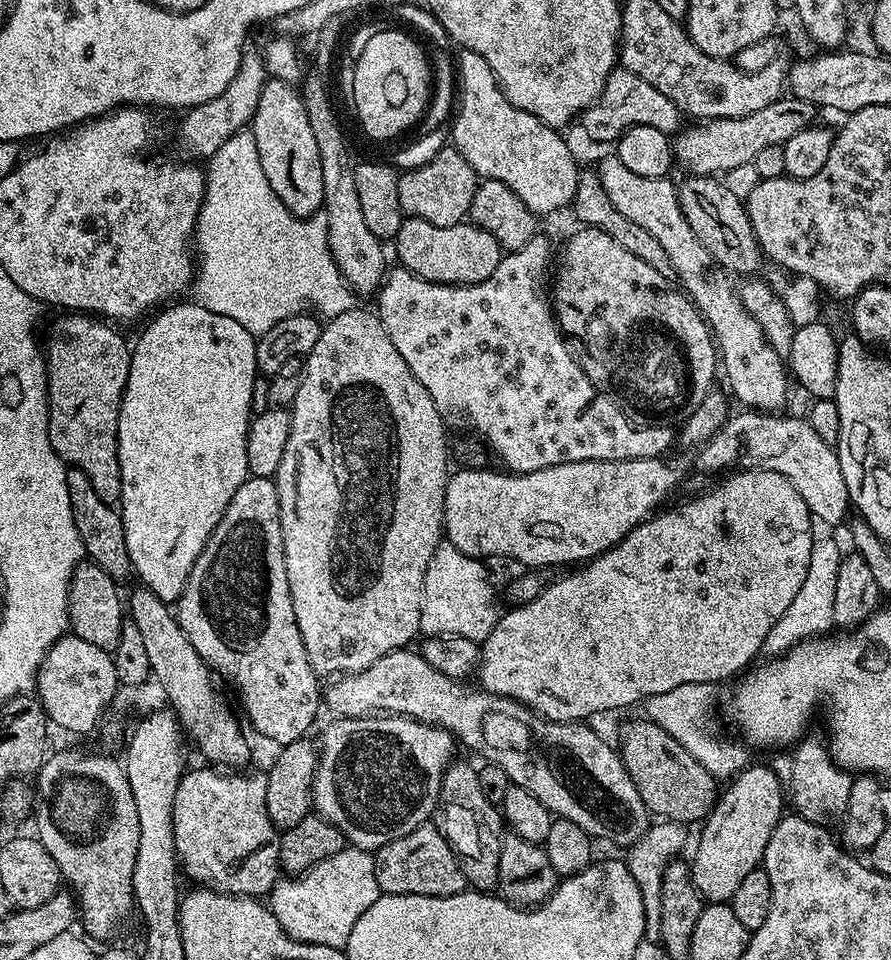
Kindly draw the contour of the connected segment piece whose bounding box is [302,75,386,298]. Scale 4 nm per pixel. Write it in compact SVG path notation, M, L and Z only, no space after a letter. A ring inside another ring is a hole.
M319 75L303 81L302 95L306 114L310 118L310 130L314 130L314 139L318 142L318 158L322 162L322 194L324 195L323 211L328 223L330 254L356 293L357 297L375 297L386 275L384 264L385 245L366 226L366 217L362 215L362 202L358 198L358 185L354 183L354 159L348 153L348 140L344 137L344 128L332 109L329 85L319 80Z

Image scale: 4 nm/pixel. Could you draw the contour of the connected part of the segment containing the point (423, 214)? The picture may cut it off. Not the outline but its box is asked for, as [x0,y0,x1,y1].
[398,146,478,226]

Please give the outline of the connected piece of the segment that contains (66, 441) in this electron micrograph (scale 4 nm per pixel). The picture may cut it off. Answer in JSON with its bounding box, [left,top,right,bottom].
[46,314,132,506]

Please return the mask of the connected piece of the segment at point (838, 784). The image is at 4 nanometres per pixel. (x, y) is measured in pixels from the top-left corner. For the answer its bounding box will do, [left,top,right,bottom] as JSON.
[786,734,854,826]

